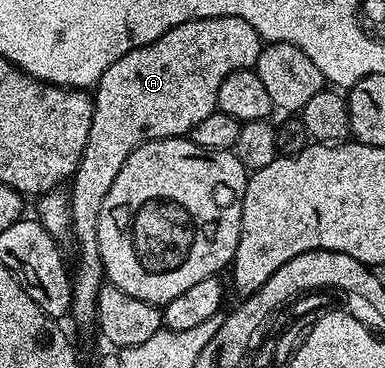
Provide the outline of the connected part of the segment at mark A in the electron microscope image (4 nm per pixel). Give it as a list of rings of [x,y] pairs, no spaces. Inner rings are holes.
[[[196,17],[193,21],[186,21],[165,31],[161,39],[137,47],[129,51],[129,55],[121,55],[121,59],[117,59],[117,63],[113,63],[113,67],[101,75],[99,84],[93,89],[95,110],[93,123],[89,127],[89,139],[69,188],[71,237],[79,244],[71,273],[70,311],[70,316],[75,317],[77,324],[90,326],[95,320],[97,295],[105,283],[97,239],[101,203],[105,203],[105,195],[109,195],[109,187],[113,187],[113,179],[117,179],[117,171],[121,171],[125,159],[129,159],[131,152],[147,141],[187,137],[191,129],[197,127],[197,123],[209,119],[209,115],[216,112],[217,91],[221,83],[225,83],[225,75],[238,69],[254,69],[264,44],[257,31],[253,31],[253,27],[240,17]]]

